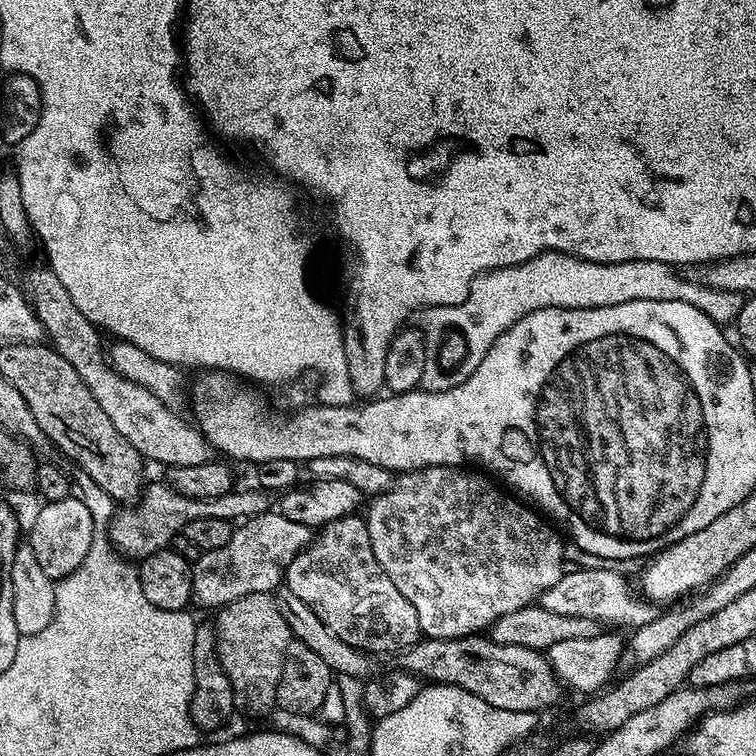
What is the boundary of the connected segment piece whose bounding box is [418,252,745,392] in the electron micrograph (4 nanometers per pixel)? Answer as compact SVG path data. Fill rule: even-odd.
M543 252L540 256L530 258L513 268L496 268L493 272L485 272L483 276L477 276L474 287L469 296L461 304L454 306L442 306L441 308L423 309L418 321L419 327L426 333L427 339L444 340L448 335L460 338L460 365L448 364L448 356L440 344L432 344L428 357L428 366L422 381L425 392L441 392L447 388L458 386L486 358L490 346L503 332L510 330L514 322L526 318L534 310L543 308L597 308L598 306L618 306L622 302L634 302L635 300L677 300L678 302L690 302L690 306L698 306L712 321L721 326L728 326L735 321L736 316L742 310L745 297L734 292L723 292L720 288L709 288L703 282L695 284L684 276L679 276L677 269L670 264L654 262L653 260L635 260L625 264L595 264L589 260L580 260L571 256L569 252Z

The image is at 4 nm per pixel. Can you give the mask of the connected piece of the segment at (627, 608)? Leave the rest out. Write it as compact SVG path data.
M577 567L573 570L574 572L572 570L565 571L564 576L558 578L558 582L554 582L540 595L539 603L546 610L554 610L554 614L588 617L597 622L609 620L612 624L625 624L628 630L635 630L643 624L650 623L658 615L657 609L652 609L655 607L647 599L637 595L634 588L634 593L632 593L627 578L612 568L615 567Z

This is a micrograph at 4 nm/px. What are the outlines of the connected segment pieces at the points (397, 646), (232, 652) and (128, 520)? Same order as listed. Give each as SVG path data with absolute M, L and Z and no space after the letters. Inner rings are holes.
M363 515L343 516L323 525L308 547L288 564L286 585L342 642L361 652L399 653L421 639L414 606L390 582L370 546L368 521Z
M255 592L243 596L224 605L219 609L220 616L220 644L218 640L218 655L232 682L232 687L252 708L268 708L276 704L278 682L282 678L282 662L286 662L286 650L294 639L294 628L284 617L280 604L275 600L272 592Z
M149 483L142 494L142 501L133 506L119 509L112 518L112 525L108 528L108 535L117 552L125 558L143 559L151 552L157 551L158 544L152 541L152 524L177 524L183 526L196 518L220 517L227 520L245 520L256 516L256 496L262 492L258 488L247 490L233 490L217 499L190 499L177 492L167 483Z

